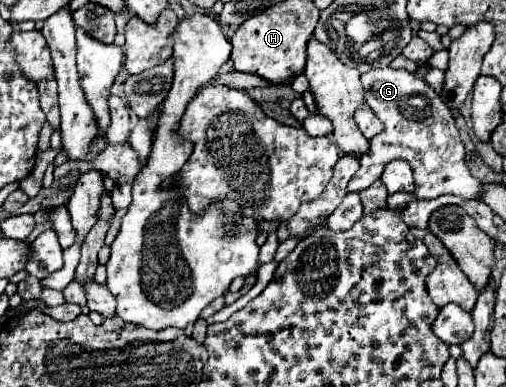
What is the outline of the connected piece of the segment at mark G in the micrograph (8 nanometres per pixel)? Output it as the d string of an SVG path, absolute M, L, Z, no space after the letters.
M388 66L372 68L362 74L362 86L366 104L384 124L384 132L370 140L370 152L360 156L360 170L348 182L346 192L366 190L380 179L388 162L402 159L414 170L418 200L438 198L442 190L448 190L448 194L460 198L482 200L482 184L474 180L466 166L464 146L458 136L458 128L454 126L454 116L442 98L426 84L426 80L420 80L406 70L394 70Z

